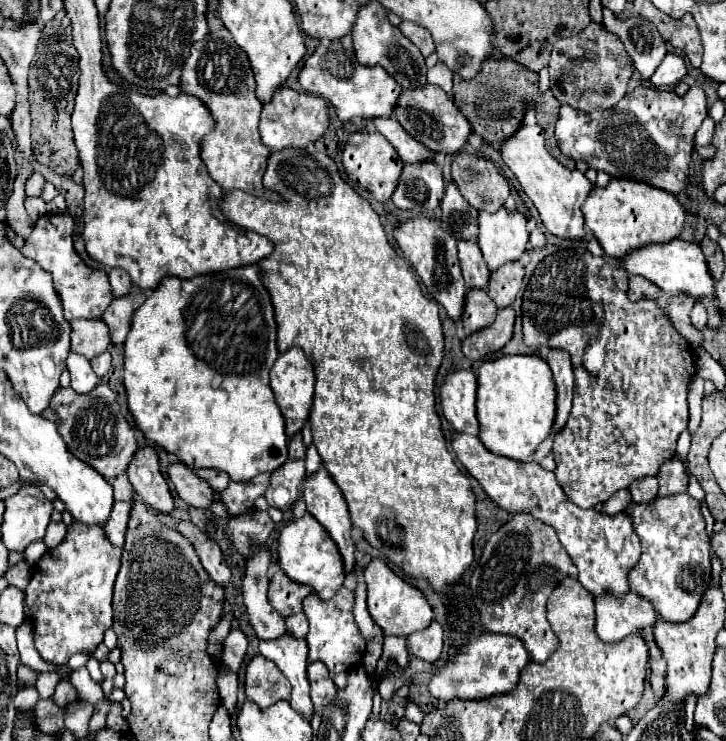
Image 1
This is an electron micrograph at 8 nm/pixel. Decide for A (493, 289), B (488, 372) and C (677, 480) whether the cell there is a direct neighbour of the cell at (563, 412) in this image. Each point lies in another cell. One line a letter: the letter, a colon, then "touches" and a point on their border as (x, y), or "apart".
A: apart
B: touches (556, 392)
C: apart

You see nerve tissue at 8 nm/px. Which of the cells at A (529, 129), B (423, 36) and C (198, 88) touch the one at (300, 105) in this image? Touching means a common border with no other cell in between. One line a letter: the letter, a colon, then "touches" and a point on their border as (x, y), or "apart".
A: apart
B: apart
C: touches (259, 132)

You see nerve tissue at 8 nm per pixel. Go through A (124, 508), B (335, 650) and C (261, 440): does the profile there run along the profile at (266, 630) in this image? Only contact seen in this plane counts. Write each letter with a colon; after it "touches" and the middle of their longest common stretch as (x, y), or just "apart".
A: apart
B: apart
C: apart

